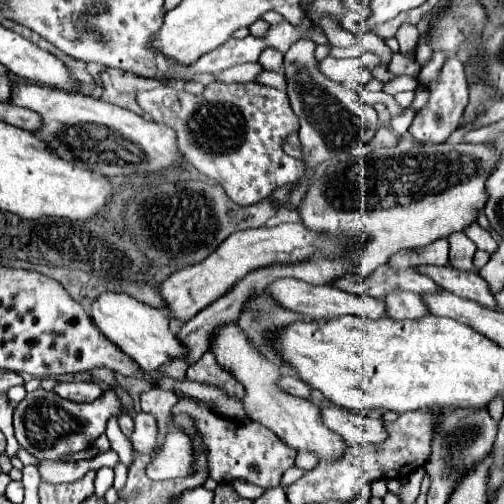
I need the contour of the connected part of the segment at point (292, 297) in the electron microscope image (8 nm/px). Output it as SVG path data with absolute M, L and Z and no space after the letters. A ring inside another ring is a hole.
M278 278L278 280L274 280L266 288L266 292L268 292L268 296L274 302L278 302L280 306L284 306L284 308L288 308L292 312L298 312L298 314L306 316L308 320L314 320L314 318L334 318L334 316L342 316L342 314L356 314L356 316L370 318L370 320L378 320L378 318L386 316L382 300L372 298L372 296L348 294L344 290L338 290L338 288L330 286L330 284L318 286L318 284L304 284L298 278Z

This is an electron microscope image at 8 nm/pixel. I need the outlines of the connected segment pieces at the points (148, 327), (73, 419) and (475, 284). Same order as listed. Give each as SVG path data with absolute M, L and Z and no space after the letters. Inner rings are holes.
M102 292L92 302L92 320L106 334L110 342L114 342L124 354L134 358L146 374L152 374L160 364L170 358L184 356L184 348L178 344L176 336L170 332L170 320L164 310L148 306L130 294L124 292Z
M38 388L34 392L28 392L22 402L14 408L14 430L20 446L28 450L38 460L57 460L61 456L84 450L104 430L106 420L112 414L120 414L122 404L114 390L106 390L98 400L94 402L70 402L60 398L56 392L46 392L44 388Z
M418 266L418 272L430 276L440 288L454 292L456 296L474 300L482 306L494 308L494 296L488 290L486 280L476 272L466 272L454 266Z

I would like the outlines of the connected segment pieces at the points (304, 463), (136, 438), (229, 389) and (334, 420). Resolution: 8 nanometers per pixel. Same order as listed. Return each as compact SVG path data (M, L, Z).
M300 452L298 456L296 456L296 466L300 466L300 468L304 468L304 470L312 470L314 466L318 464L318 458L314 458L314 454L310 452Z
M138 412L134 416L134 424L136 424L136 428L134 428L134 434L130 436L130 440L134 444L134 450L142 452L142 454L158 452L158 448L156 448L156 430L158 430L158 426L156 426L154 416Z
M206 352L198 362L194 362L188 368L186 380L194 380L194 382L202 382L202 384L214 384L218 388L222 388L230 398L242 398L244 396L244 388L222 368L218 368L214 354Z
M328 406L320 410L322 424L340 434L346 444L378 444L386 440L386 430L380 418L368 414L350 412L340 406Z

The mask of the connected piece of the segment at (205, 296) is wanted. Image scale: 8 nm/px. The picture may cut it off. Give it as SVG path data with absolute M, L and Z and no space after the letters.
M280 224L274 228L254 228L254 230L240 230L228 236L206 260L194 266L186 266L182 270L172 272L158 288L160 296L166 302L166 308L172 310L172 316L180 322L188 322L194 318L202 308L218 300L224 292L228 292L238 278L246 276L248 272L268 266L272 262L302 262L308 260L314 254L328 254L328 256L340 256L352 242L348 242L344 236L340 238L326 238L316 232L306 230L302 224Z

